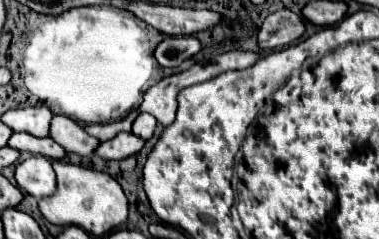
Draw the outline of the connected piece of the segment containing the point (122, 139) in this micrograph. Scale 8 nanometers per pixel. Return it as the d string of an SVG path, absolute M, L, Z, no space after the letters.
M119 132L115 138L101 142L95 154L105 160L123 160L127 156L137 154L143 148L143 144L145 144L143 138L135 138L135 134L129 132Z

